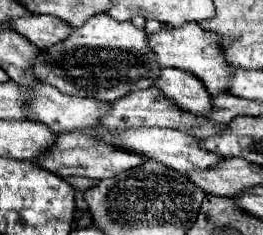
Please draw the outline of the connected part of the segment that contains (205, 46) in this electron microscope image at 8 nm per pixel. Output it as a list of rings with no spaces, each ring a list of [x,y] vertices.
[[[185,23],[183,27],[163,27],[159,33],[149,35],[151,49],[155,51],[161,67],[175,67],[189,73],[195,73],[211,95],[223,95],[229,89],[229,77],[233,67],[227,63],[223,55],[223,47],[219,43],[219,35],[205,31],[199,23]]]

